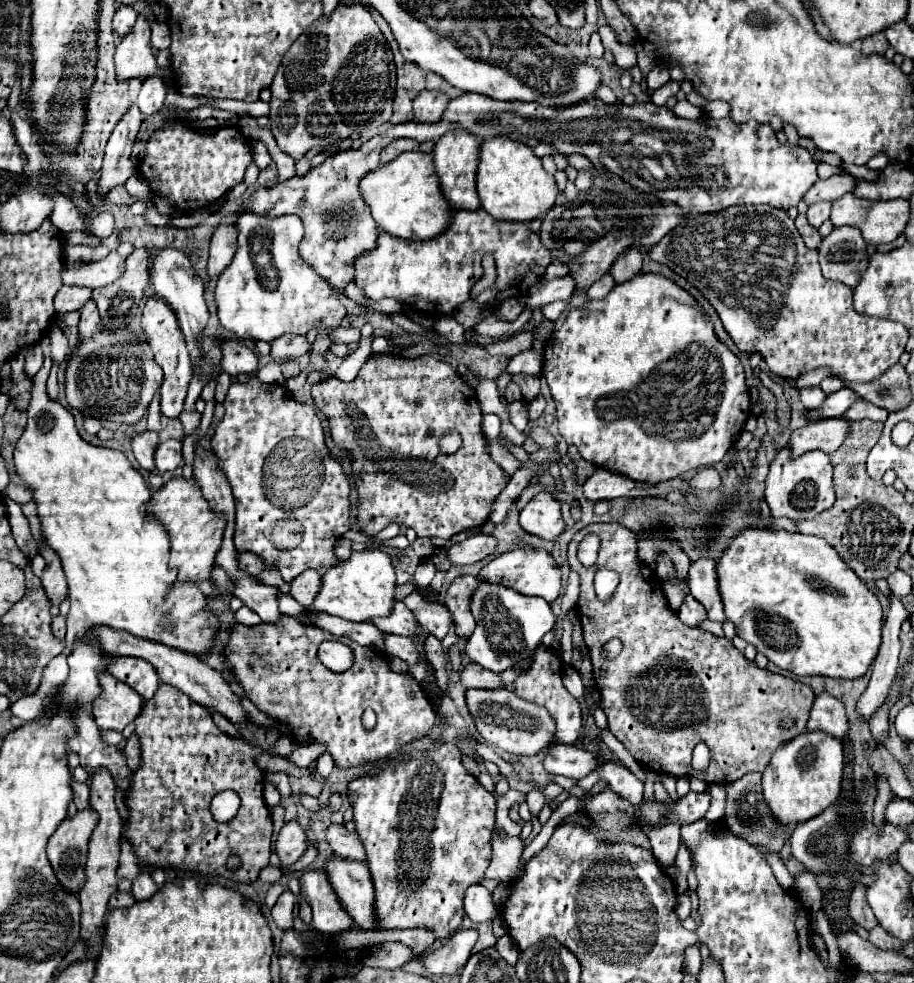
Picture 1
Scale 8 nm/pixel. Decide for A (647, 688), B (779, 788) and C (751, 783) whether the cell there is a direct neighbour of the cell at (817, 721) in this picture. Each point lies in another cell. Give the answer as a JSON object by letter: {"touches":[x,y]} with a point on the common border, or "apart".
{"A":{"touches":[809,713]},"B":{"touches":[825,732]},"C":"apart"}

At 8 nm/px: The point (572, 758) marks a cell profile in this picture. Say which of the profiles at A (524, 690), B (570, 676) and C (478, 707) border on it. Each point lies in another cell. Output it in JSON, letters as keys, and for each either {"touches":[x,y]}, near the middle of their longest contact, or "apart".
{"A":{"touches":[566,744]},"B":"apart","C":{"touches":[549,747]}}

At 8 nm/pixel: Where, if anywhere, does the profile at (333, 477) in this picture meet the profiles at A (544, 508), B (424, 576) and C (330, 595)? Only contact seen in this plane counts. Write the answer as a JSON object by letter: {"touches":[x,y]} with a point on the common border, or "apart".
{"A":"apart","B":"apart","C":{"touches":[331,567]}}

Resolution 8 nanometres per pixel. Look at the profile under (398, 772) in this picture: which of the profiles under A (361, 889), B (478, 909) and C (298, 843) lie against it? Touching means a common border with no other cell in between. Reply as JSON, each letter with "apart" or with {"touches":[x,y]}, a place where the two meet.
{"A":{"touches":[374,893]},"B":{"touches":[464,896]},"C":"apart"}

